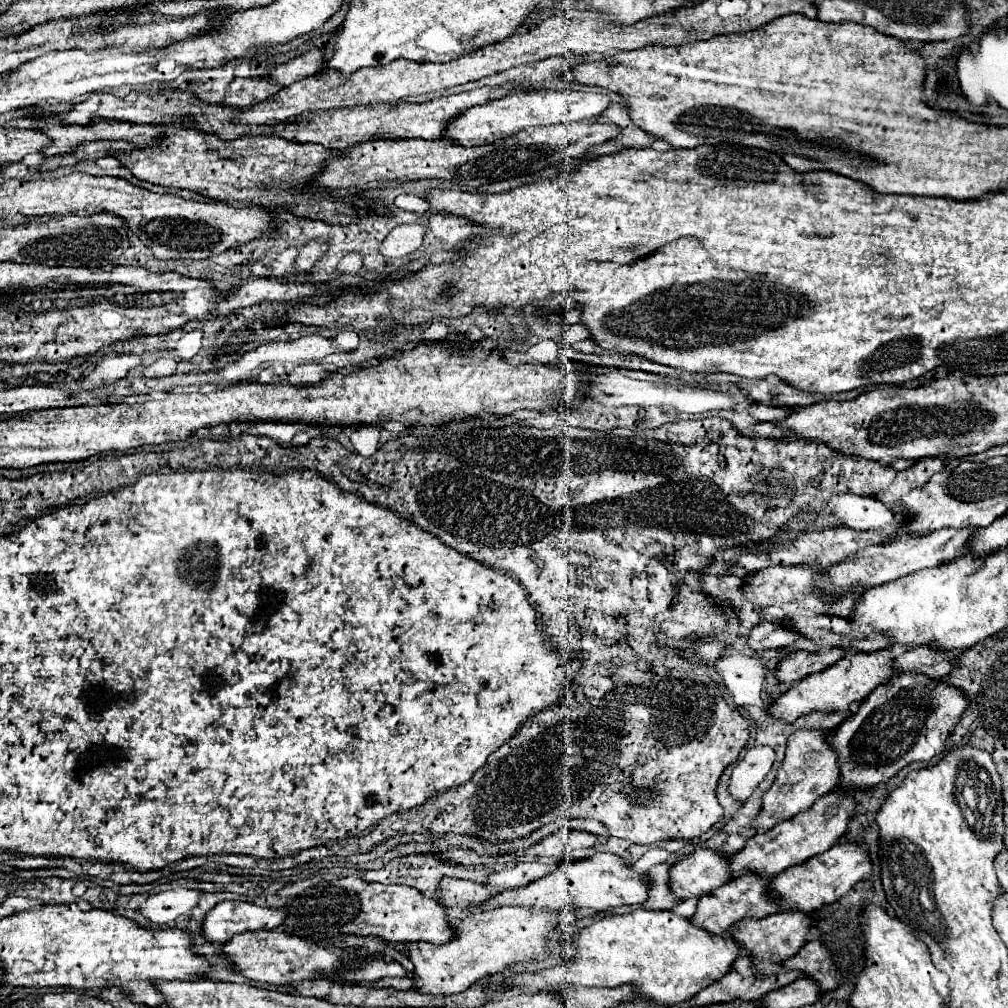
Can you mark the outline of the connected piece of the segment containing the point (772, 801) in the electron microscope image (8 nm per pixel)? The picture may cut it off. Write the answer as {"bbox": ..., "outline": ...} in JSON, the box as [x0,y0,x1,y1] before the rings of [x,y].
{"bbox":[752,729,840,833],"outline":[[[816,729],[816,731],[798,731],[788,739],[786,759],[784,759],[782,767],[778,769],[776,783],[764,793],[762,809],[752,821],[752,827],[756,833],[768,831],[782,821],[792,819],[800,811],[808,811],[816,799],[820,799],[822,795],[836,789],[838,777],[840,777],[840,767],[838,767],[836,751],[828,745],[830,735],[832,733]]]}

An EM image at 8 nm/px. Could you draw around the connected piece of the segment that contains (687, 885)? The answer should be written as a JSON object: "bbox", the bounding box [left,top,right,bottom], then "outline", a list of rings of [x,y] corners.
{"bbox":[668,849,730,901],"outline":[[[696,849],[668,871],[668,887],[678,901],[708,895],[730,879],[730,861],[710,849]]]}

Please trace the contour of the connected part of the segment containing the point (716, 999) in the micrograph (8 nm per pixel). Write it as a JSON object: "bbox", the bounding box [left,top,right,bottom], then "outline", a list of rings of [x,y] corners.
{"bbox":[690,955,800,1007],"outline":[[[748,955],[736,957],[736,963],[732,963],[732,971],[724,975],[724,979],[718,979],[716,983],[710,983],[700,993],[696,993],[690,999],[692,1007],[704,1007],[712,1003],[728,1003],[732,999],[762,999],[766,993],[780,989],[800,975],[796,971],[788,971],[778,977],[764,977],[756,979],[752,973],[752,959]]]}

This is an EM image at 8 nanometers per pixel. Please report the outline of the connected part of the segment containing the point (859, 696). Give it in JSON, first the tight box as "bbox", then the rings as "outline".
{"bbox":[766,649,894,723],"outline":[[[890,649],[874,651],[874,653],[850,653],[832,667],[808,675],[802,681],[794,683],[786,693],[782,693],[778,699],[772,701],[772,705],[766,709],[768,715],[774,719],[784,719],[786,723],[794,723],[798,717],[812,713],[812,711],[822,711],[822,713],[842,713],[846,711],[854,701],[864,701],[878,685],[886,683],[894,675],[892,669],[892,659],[890,659]]]}

